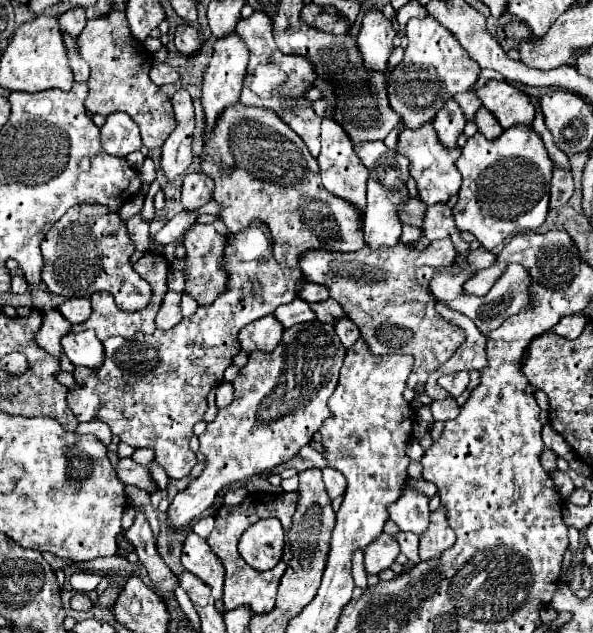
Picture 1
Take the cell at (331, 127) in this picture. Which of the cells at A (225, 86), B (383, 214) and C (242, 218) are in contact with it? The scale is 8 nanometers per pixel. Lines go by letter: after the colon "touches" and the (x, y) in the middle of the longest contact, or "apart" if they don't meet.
A: apart
B: touches (367, 172)
C: touches (333, 193)

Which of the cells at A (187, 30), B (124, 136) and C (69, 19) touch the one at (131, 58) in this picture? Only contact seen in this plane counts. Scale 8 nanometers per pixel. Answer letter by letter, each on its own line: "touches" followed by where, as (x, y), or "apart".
A: apart
B: touches (132, 119)
C: touches (83, 29)

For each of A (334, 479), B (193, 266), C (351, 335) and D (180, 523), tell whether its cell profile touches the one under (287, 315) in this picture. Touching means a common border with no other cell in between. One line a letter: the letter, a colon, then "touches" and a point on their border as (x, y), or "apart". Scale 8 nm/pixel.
A: apart
B: apart
C: apart
D: touches (300, 323)

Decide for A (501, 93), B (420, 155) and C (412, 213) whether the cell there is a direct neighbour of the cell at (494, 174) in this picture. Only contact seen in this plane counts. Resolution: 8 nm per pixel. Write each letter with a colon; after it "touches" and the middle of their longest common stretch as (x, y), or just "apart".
A: touches (517, 125)
B: touches (458, 171)
C: apart

